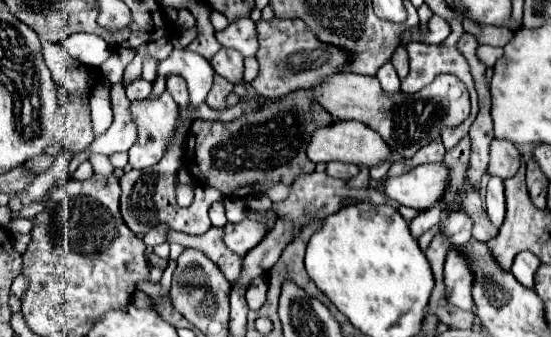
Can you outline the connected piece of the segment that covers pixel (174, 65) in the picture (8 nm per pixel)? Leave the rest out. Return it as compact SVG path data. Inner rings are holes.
M173 49L171 55L159 63L159 75L181 75L189 87L189 101L191 107L197 109L213 85L213 67L201 55L189 49Z

